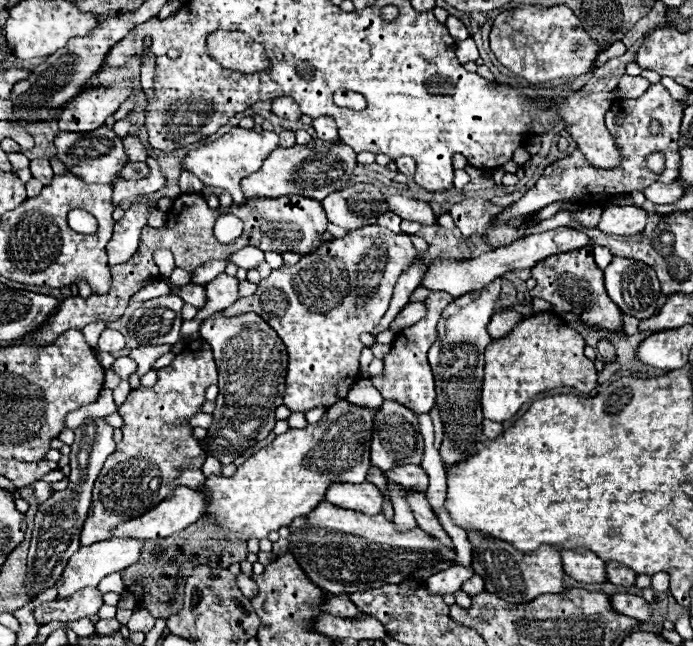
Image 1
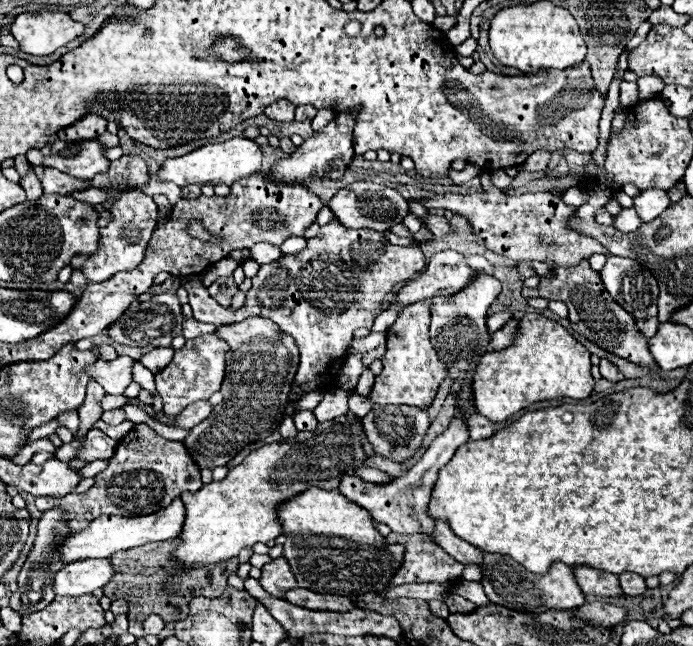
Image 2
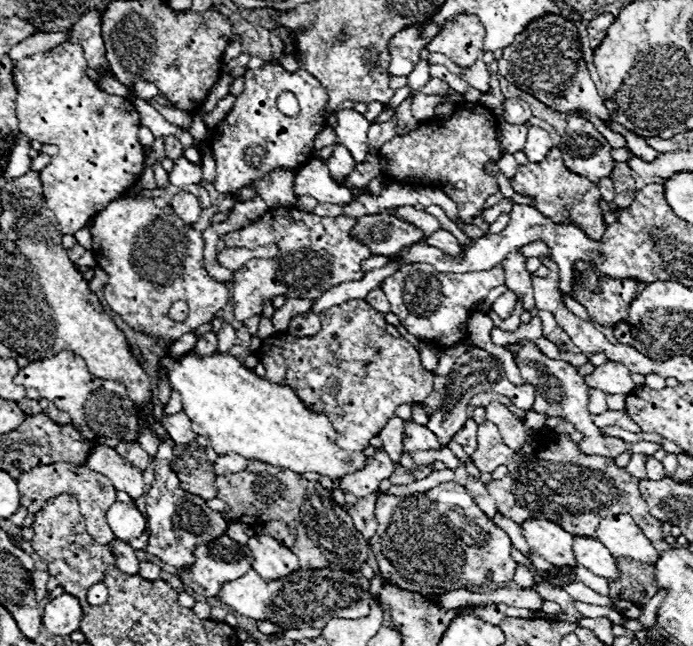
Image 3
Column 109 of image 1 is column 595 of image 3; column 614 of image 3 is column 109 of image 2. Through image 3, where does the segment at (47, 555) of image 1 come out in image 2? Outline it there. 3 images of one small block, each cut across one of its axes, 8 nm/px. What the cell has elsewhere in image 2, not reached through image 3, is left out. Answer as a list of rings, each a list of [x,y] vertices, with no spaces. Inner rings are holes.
[[[92,428],[90,434],[86,436],[86,446],[82,448],[82,452],[78,454],[80,460],[88,460],[88,462],[94,462],[94,460],[104,460],[104,458],[112,458],[114,456],[114,450],[118,446],[116,440],[104,436],[100,430]]]

